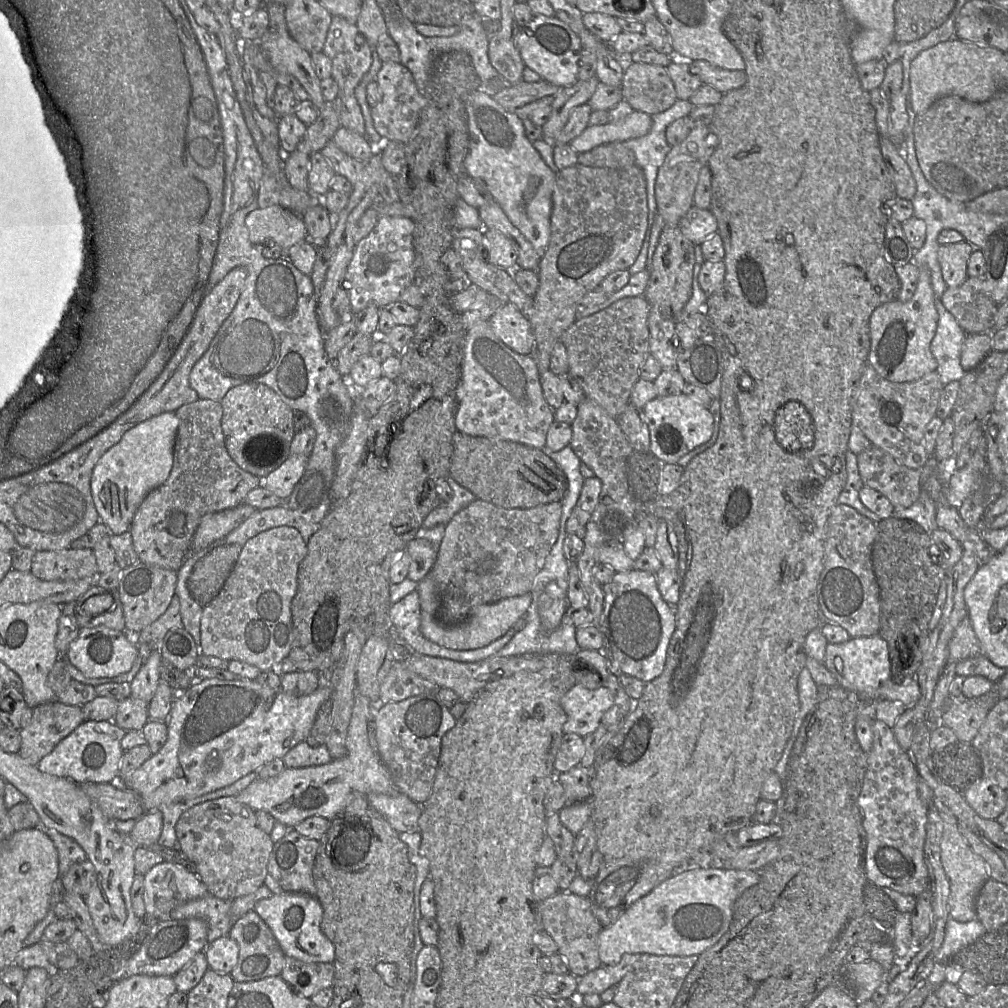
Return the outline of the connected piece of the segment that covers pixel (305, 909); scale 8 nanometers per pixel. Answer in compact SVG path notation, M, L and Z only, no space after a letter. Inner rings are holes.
M283 893L273 894L255 905L255 911L266 922L287 957L304 963L333 963L335 946L321 930L323 907L310 895Z

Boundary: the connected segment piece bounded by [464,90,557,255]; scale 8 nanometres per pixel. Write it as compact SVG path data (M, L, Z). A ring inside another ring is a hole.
M476 90L464 98L464 106L470 135L469 151L464 159L465 172L480 191L497 202L511 223L532 244L535 251L542 255L550 239L550 218L557 173L544 162L533 147L533 142L526 137L523 121L500 106L493 96L484 90Z

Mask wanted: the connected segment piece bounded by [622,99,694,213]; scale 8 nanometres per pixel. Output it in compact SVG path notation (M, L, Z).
M677 100L675 104L668 110L651 116L651 127L647 134L642 137L631 139L622 142L622 144L632 150L635 154L635 166L640 168L645 177L646 191L647 191L647 205L649 212L656 211L656 197L655 197L655 181L657 173L672 146L666 140L666 130L674 121L689 116L693 105L689 100Z

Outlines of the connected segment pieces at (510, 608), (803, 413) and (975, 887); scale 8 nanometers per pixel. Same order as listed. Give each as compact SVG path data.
M428 573L419 583L419 603L421 610L420 630L425 638L457 650L471 650L482 648L509 632L516 621L524 616L532 602L530 594L504 598L497 602L478 606L463 622L456 625L446 625L438 617L440 608L440 596L435 581Z
M788 401L777 410L774 429L778 443L788 452L810 449L814 445L812 417L798 401Z
M934 800L934 806L939 811L944 824L940 847L941 862L950 885L949 914L959 922L969 922L976 919L976 898L984 883L990 878L987 865L961 834L960 824L951 810L939 800Z

